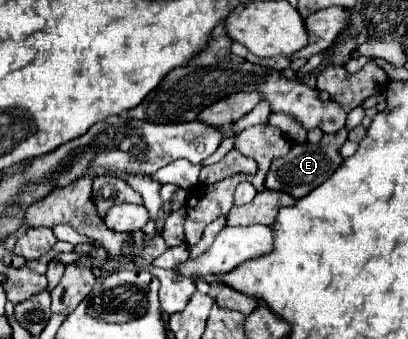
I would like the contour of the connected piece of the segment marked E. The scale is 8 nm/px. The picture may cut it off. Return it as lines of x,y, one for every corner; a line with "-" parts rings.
342,128
336,134
324,134
320,144
310,144
310,142
294,144
288,156
272,162
272,170
268,172
266,182
264,182
266,188
268,190
284,190
284,192
292,194
294,198
308,196
308,192
312,192
316,186
326,182
332,176
332,172
336,172
336,168
342,164
340,148
346,140
348,140
348,130

